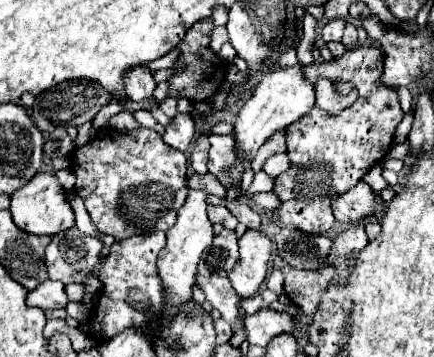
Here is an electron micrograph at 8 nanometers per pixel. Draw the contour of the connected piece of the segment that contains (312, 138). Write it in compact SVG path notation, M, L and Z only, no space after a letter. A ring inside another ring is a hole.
M360 44L356 48L346 48L342 56L334 56L330 62L304 68L310 82L316 82L318 78L356 82L358 100L338 116L312 108L312 112L302 120L288 126L288 158L292 166L274 182L276 194L282 200L282 206L274 212L274 216L282 224L294 226L306 234L326 234L334 224L334 214L330 208L332 198L356 186L368 168L388 154L394 130L404 112L398 104L396 92L378 82L382 76L382 66L382 52L376 46Z

